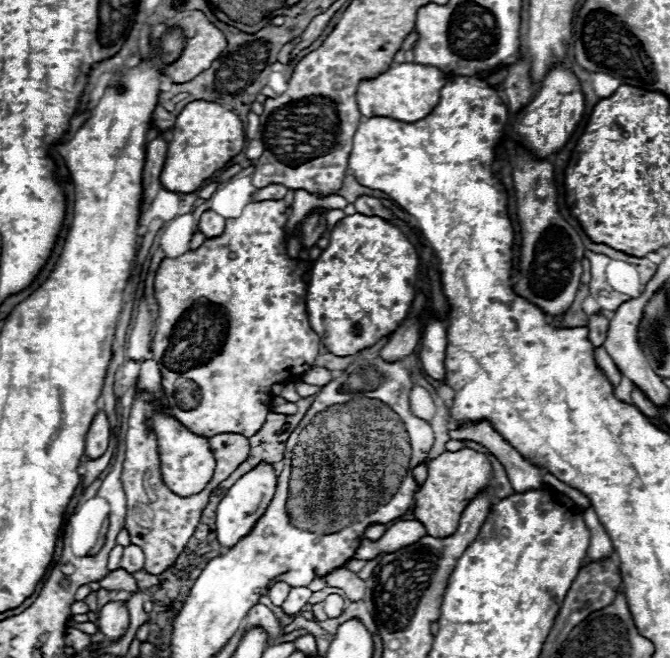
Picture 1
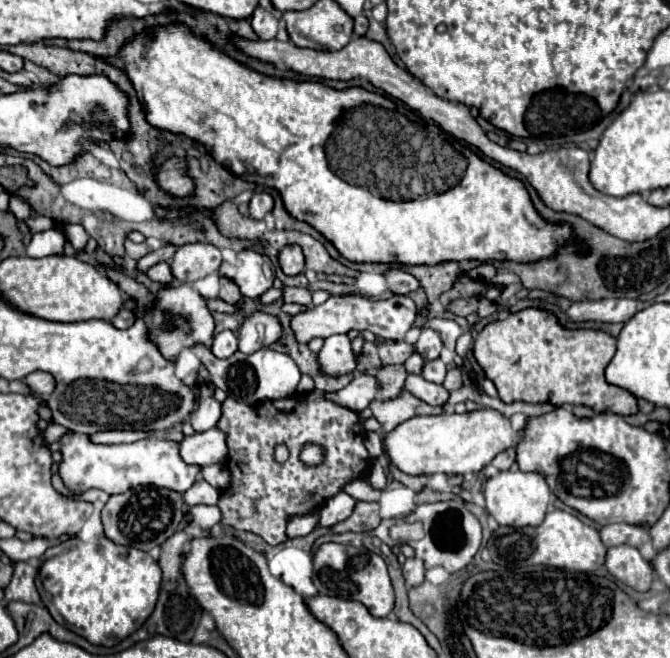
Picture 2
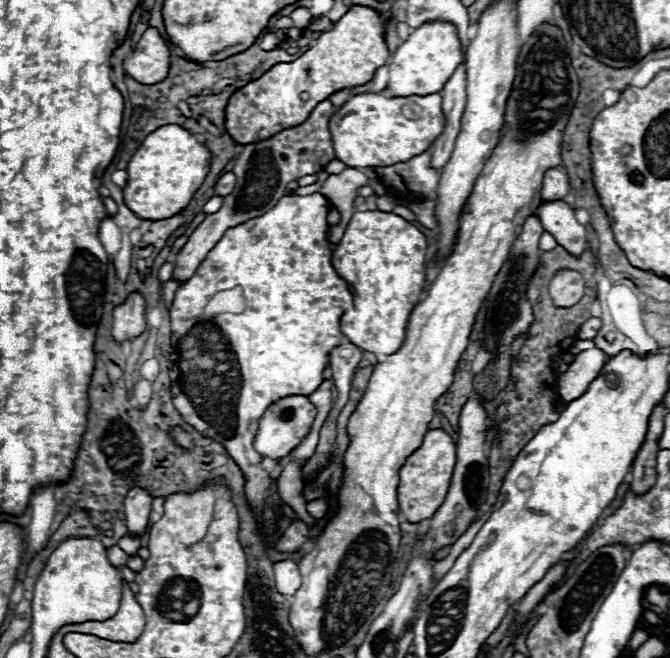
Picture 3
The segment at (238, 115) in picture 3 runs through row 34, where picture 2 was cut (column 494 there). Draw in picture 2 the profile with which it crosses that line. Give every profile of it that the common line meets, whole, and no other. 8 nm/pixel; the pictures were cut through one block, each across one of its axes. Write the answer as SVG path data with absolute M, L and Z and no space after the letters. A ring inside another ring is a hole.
M526 308L516 314L508 314L502 320L494 320L486 324L472 342L472 354L480 368L484 370L486 378L494 382L502 402L552 402L556 406L568 404L582 404L590 406L596 412L612 412L612 414L636 414L638 404L636 396L608 384L604 378L604 370L616 352L616 338L606 334L604 330L586 330L586 328L564 328L552 312L540 308Z

